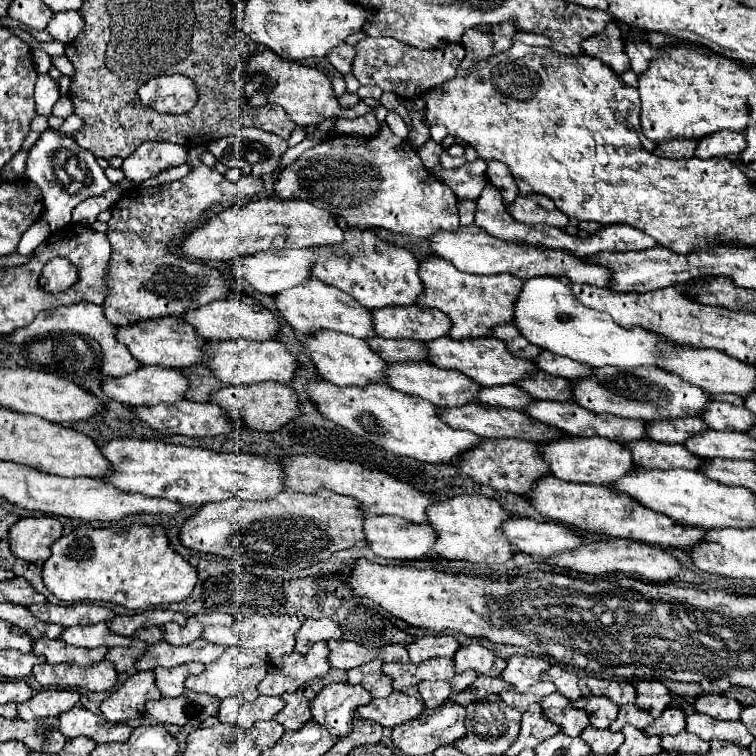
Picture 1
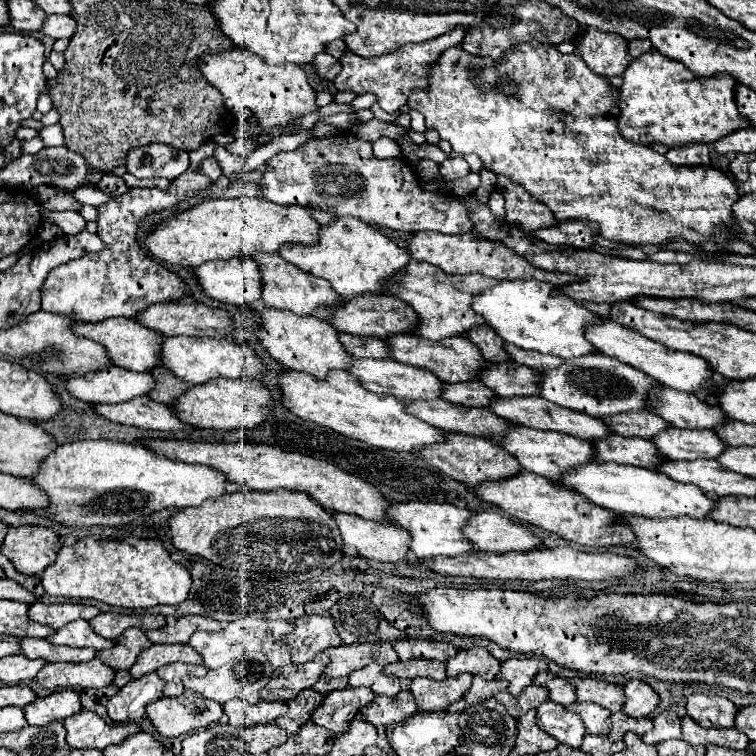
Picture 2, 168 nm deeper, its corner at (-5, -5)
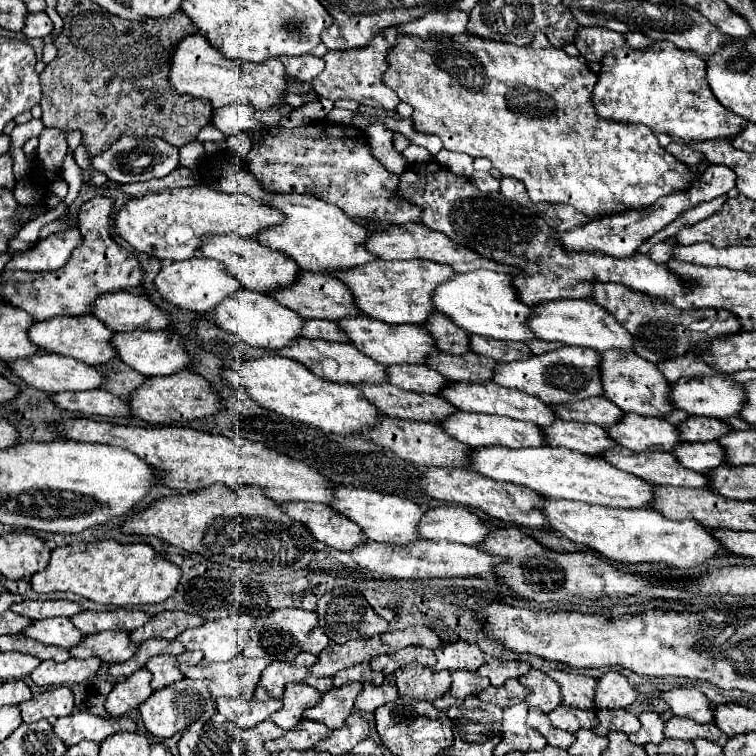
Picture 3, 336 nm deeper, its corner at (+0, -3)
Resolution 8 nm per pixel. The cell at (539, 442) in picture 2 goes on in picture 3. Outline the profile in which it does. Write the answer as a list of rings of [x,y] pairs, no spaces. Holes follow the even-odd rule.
[[[457,412],[457,416],[449,416],[445,424],[441,424],[445,430],[451,432],[453,438],[473,446],[473,448],[485,448],[485,446],[505,446],[505,448],[527,448],[527,446],[547,446],[547,436],[541,426],[533,422],[521,422],[513,418],[501,418],[491,414],[469,414],[469,412]]]

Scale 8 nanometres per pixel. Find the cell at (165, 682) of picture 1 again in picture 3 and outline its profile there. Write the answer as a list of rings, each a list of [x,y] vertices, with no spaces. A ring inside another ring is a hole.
[[[169,654],[155,656],[153,660],[149,660],[149,664],[145,668],[153,674],[153,680],[151,680],[153,690],[161,690],[161,688],[165,688],[173,682],[179,682],[183,678],[183,674],[179,672],[177,658],[169,656]]]

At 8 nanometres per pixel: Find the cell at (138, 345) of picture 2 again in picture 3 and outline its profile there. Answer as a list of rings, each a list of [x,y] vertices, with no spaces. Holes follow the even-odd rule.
[[[85,314],[85,316],[57,316],[53,320],[45,320],[45,322],[35,322],[29,330],[29,338],[33,340],[33,344],[45,348],[47,352],[55,352],[55,354],[63,354],[63,356],[71,356],[75,360],[81,360],[85,364],[107,364],[113,358],[117,358],[117,352],[113,350],[113,330],[105,328],[105,324],[95,318],[93,314]]]

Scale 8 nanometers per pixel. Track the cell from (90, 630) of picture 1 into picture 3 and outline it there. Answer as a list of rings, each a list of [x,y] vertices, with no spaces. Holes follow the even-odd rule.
[[[49,618],[49,620],[37,620],[29,630],[25,630],[25,636],[51,644],[51,646],[63,646],[63,648],[73,648],[79,646],[81,640],[85,638],[69,618]]]

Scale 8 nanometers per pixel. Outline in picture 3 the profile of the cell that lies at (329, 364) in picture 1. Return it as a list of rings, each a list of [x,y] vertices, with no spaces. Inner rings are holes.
[[[239,288],[235,296],[223,300],[215,308],[213,318],[219,328],[235,334],[239,340],[243,340],[251,348],[263,350],[265,354],[277,354],[279,350],[303,338],[303,324],[305,324],[303,316],[285,308],[283,304],[277,304],[277,300],[271,296],[261,296],[259,292],[249,292],[247,288]]]

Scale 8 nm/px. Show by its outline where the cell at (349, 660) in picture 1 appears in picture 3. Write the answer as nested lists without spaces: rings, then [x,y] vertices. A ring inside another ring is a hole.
[[[381,636],[349,640],[345,644],[331,642],[329,648],[325,648],[319,654],[317,664],[313,664],[313,668],[309,668],[309,672],[313,676],[333,676],[339,670],[351,668],[361,662],[369,662],[373,656],[379,656],[385,652],[387,652],[387,648],[381,642]]]

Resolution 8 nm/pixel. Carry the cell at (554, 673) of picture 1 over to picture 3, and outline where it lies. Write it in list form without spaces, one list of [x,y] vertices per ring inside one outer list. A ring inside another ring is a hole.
[[[529,670],[519,678],[519,682],[529,690],[525,702],[529,706],[537,706],[543,712],[551,712],[557,704],[561,704],[561,688],[549,680],[549,676],[541,670]]]

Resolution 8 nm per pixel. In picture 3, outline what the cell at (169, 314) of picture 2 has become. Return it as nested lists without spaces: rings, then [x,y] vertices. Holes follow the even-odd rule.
[[[115,292],[99,296],[93,314],[115,332],[131,330],[165,330],[173,326],[169,312],[155,306],[149,298],[131,292]]]

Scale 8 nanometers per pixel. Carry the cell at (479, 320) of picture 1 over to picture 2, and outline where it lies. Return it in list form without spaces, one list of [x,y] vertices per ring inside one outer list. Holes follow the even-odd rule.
[[[410,260],[410,266],[406,266],[402,274],[398,274],[398,286],[394,286],[390,294],[406,302],[418,314],[418,326],[414,328],[414,334],[428,340],[442,340],[448,336],[464,334],[476,324],[484,324],[484,320],[470,310],[470,302],[482,288],[490,288],[494,284],[496,280],[490,280],[480,274],[456,276],[456,274],[446,274],[444,270],[438,270],[438,266]]]

